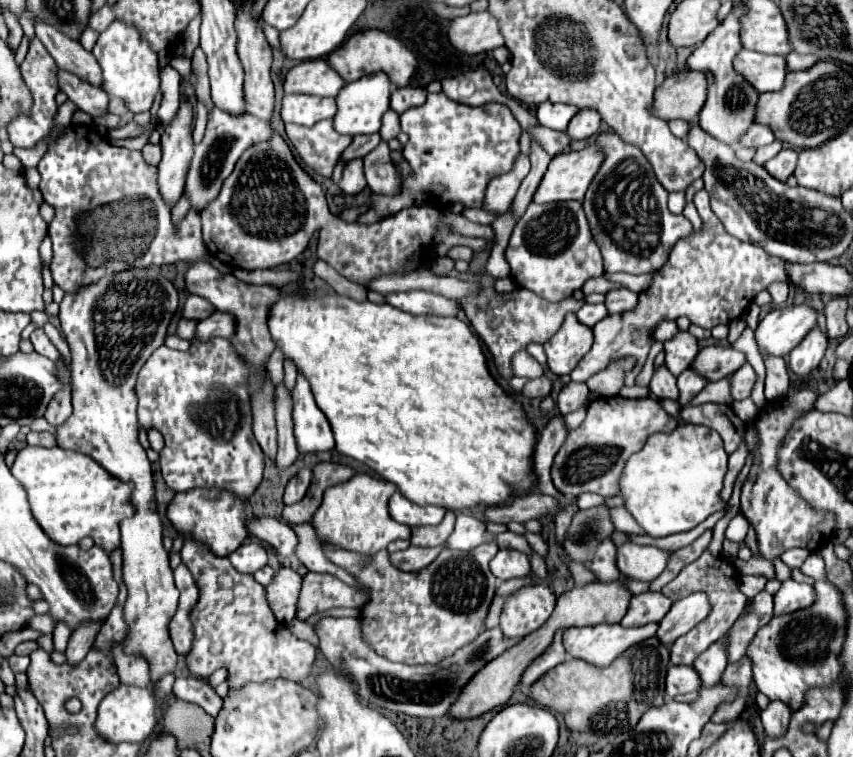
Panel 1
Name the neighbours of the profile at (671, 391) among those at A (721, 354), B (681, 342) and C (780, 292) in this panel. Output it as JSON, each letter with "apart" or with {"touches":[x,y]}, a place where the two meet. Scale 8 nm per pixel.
{"A":"apart","B":{"touches":[669,371]},"C":"apart"}

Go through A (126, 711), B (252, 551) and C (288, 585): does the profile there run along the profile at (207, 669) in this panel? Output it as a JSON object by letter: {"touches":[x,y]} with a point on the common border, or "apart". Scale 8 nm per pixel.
{"A":"apart","B":{"touches":[237,569]},"C":{"touches":[269,607]}}

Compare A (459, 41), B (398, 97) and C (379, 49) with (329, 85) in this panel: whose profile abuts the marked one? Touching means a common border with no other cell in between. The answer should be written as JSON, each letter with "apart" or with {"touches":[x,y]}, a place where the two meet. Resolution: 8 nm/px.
{"A":"apart","B":"apart","C":{"touches":[335,70]}}

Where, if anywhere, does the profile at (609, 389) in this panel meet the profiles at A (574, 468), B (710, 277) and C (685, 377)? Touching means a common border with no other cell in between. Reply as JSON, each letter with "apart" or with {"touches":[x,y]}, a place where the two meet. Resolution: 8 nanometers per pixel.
{"A":{"touches":[605,396]},"B":{"touches":[612,361]},"C":"apart"}

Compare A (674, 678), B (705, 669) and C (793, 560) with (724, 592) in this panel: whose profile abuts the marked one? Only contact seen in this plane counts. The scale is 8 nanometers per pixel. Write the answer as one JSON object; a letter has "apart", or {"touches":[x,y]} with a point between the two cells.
{"A":{"touches":[681,664]},"B":{"touches":[705,649]},"C":"apart"}

